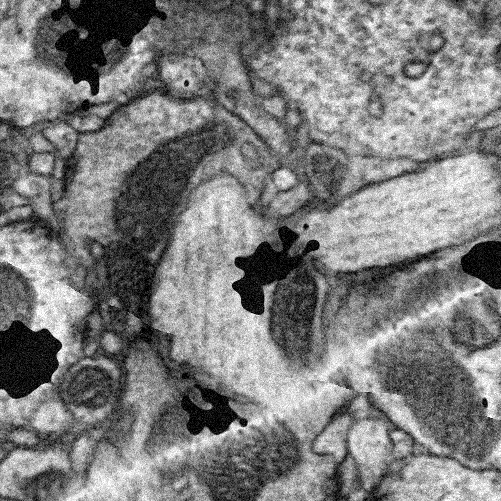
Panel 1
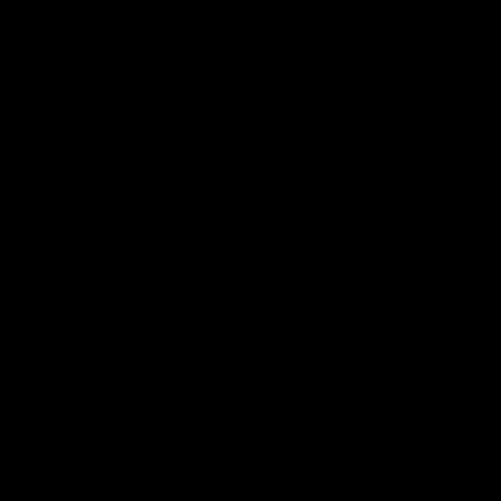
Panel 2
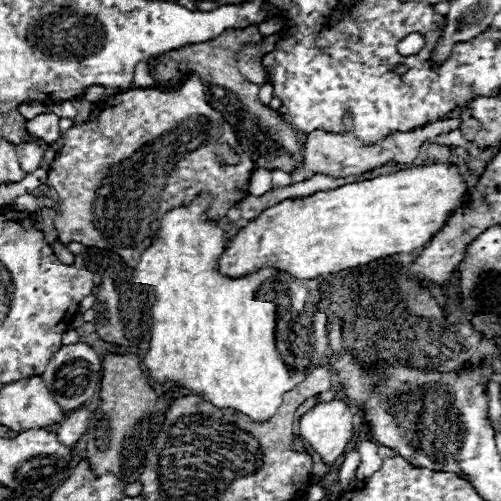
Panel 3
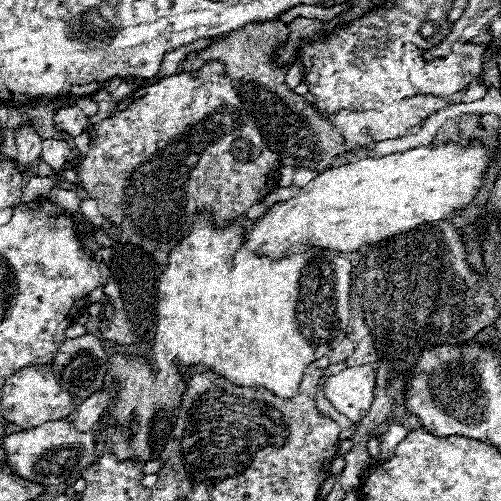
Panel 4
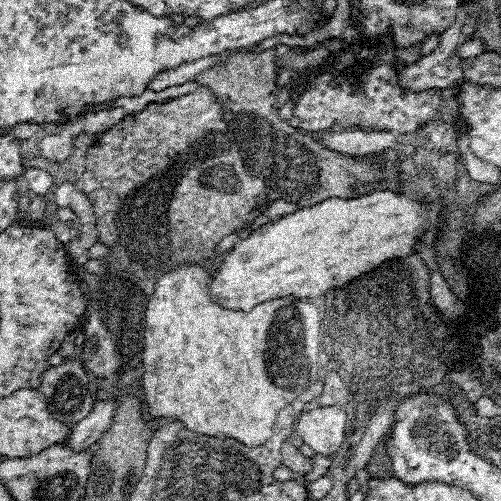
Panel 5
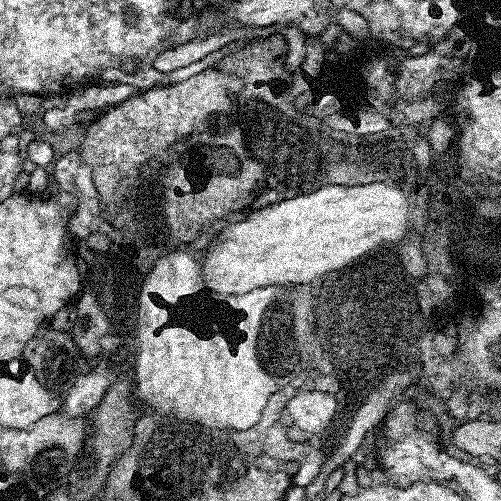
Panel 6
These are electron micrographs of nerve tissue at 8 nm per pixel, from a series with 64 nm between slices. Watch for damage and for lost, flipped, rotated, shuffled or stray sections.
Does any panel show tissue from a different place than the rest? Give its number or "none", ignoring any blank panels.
none

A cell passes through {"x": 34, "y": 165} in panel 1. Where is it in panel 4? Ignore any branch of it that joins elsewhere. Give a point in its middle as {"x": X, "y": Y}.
{"x": 55, "y": 153}

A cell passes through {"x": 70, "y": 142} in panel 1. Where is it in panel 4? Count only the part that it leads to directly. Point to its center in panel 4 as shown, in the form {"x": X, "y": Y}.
{"x": 71, "y": 119}

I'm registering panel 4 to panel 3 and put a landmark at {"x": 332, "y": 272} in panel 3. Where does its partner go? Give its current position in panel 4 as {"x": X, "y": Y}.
{"x": 377, "y": 243}

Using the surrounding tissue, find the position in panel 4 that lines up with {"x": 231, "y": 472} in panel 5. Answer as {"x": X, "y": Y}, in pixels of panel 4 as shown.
{"x": 257, "y": 427}

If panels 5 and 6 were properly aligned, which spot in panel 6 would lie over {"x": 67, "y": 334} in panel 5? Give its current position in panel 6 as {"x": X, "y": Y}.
{"x": 61, "y": 309}

